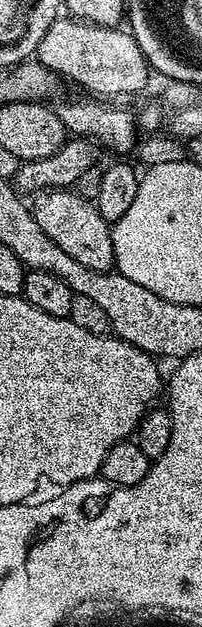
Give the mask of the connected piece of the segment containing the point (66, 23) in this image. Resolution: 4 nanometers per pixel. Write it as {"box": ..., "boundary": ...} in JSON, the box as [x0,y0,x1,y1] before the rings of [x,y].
{"box":[36,16,152,96],"boundary":[[[60,16],[44,32],[44,40],[40,40],[36,51],[36,60],[48,69],[56,72],[59,79],[75,82],[83,86],[83,91],[94,96],[114,96],[110,94],[138,94],[146,86],[146,81],[152,75],[152,67],[146,61],[144,52],[140,52],[140,44],[130,35],[129,29],[118,26],[95,26],[83,22],[81,18],[73,16]]]}

